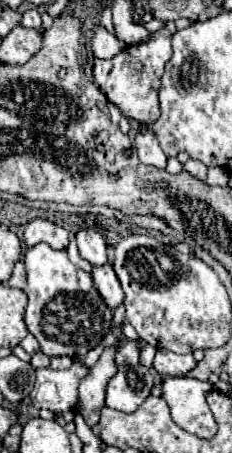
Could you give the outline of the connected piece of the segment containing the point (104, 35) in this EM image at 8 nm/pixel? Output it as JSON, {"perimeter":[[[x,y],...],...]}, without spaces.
{"perimeter":[[[96,25],[94,27],[94,37],[92,37],[92,51],[96,57],[100,59],[110,59],[114,55],[118,55],[126,45],[114,35],[110,33],[106,27]]]}

